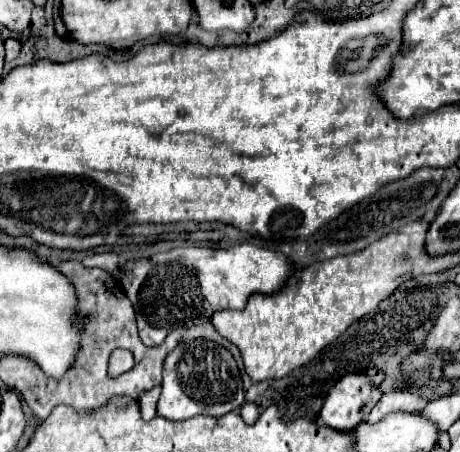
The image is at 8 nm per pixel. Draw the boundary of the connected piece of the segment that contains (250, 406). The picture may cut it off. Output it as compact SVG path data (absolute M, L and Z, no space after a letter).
M244 403L240 415L242 415L242 419L244 419L246 423L252 425L252 423L258 419L258 415L260 415L260 407L258 407L256 403Z

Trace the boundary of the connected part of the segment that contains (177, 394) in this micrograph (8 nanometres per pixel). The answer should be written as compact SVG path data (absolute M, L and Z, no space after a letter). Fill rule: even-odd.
M192 339L182 341L164 361L164 379L162 395L158 401L158 415L170 421L184 421L196 415L220 417L244 403L244 389L238 365L232 353L210 341L210 339Z

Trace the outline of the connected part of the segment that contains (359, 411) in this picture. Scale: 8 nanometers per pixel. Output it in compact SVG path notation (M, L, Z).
M362 373L344 375L326 395L320 419L336 431L352 431L380 401L382 391Z

